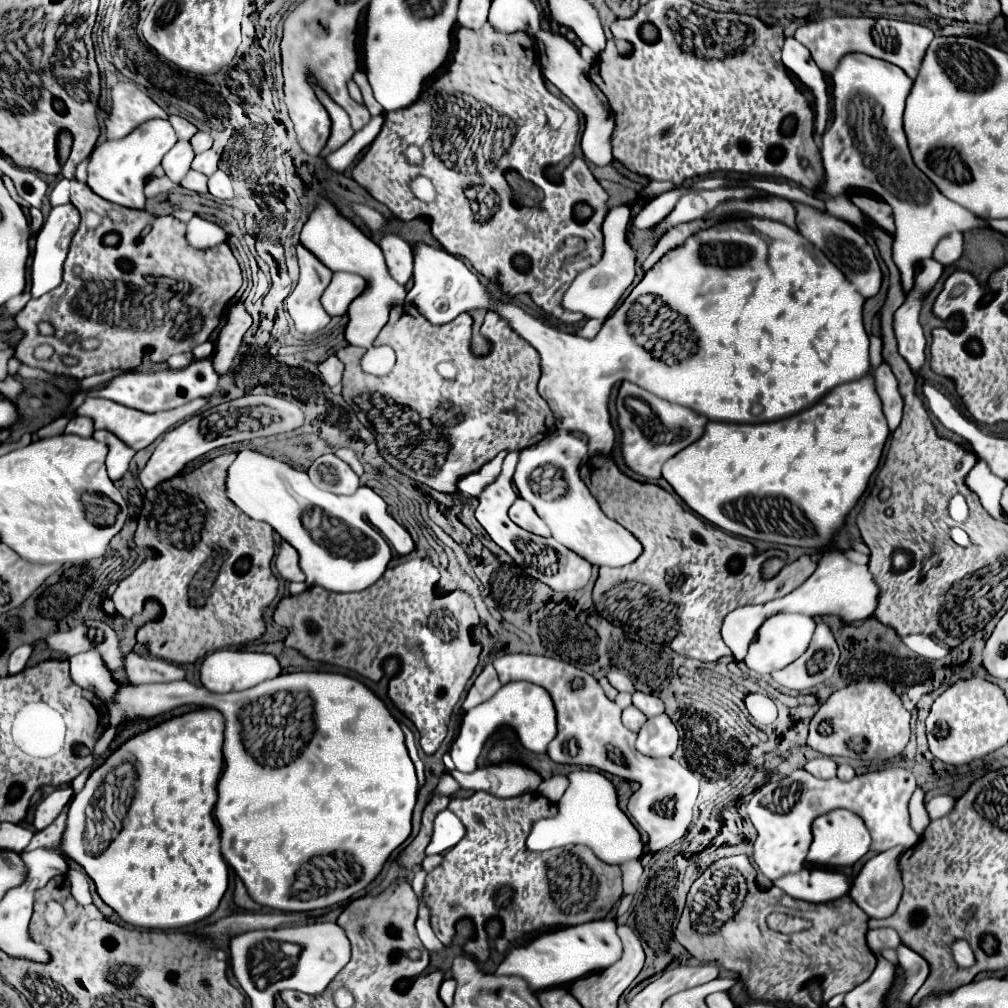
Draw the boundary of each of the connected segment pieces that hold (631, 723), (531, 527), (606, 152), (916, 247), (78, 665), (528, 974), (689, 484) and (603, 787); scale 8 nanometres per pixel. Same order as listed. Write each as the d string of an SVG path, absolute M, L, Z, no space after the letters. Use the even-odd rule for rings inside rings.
M629 706L623 710L623 724L633 730L633 732L639 732L639 728L645 724L645 714L641 710L637 710L635 706Z
M517 498L517 500L513 502L513 506L509 508L509 518L511 518L517 526L521 526L521 528L525 528L525 530L529 530L529 532L533 532L533 534L551 536L549 528L547 528L547 526L543 524L543 520L537 516L537 512L533 510L533 506L529 506L529 502L525 502L525 500L521 500L521 498Z
M541 28L537 32L537 38L543 40L543 48L541 50L541 66L543 66L543 76L557 86L585 116L585 132L583 132L583 154L587 160L591 160L597 166L609 166L613 162L613 152L611 152L611 134L615 130L615 116L609 108L609 102L605 98L605 94L589 80L589 76L585 72L589 72L591 64L583 60L581 52L577 50L577 46L573 42L569 42L565 36L553 32L553 30L545 30Z
M845 54L831 76L835 120L821 136L825 176L841 176L841 184L857 184L889 202L895 214L893 260L901 272L903 290L909 292L915 284L917 264L931 258L933 248L943 236L953 230L967 232L987 226L967 208L945 198L913 164L903 132L903 108L913 80L901 68L865 54Z
M81 652L69 658L69 662L71 662L71 678L75 684L95 692L95 696L99 696L103 702L109 702L113 698L117 682L101 662L99 652Z
M611 918L595 920L589 924L559 928L555 932L547 932L535 938L527 946L513 948L505 960L495 970L497 976L519 976L523 978L533 992L553 988L553 986L567 986L573 980L605 970L609 964L621 958L621 940L617 936L617 924Z
M861 378L843 386L837 386L833 392L829 392L821 402L817 402L815 406L801 410L799 414L793 414L789 418L783 420L775 420L775 422L765 422L765 424L725 424L725 422L709 422L705 428L705 434L693 442L689 448L681 450L677 456L673 456L671 460L667 460L663 464L663 478L673 486L673 490L681 496L681 500L693 510L697 512L701 518L705 518L707 522L715 524L717 528L735 534L735 536L745 536L751 540L765 540L765 542L773 542L773 544L791 544L791 546L805 546L805 548L821 548L823 544L829 542L829 538L833 536L833 532L843 524L843 518L849 514L849 510L857 504L859 496L865 492L871 474L875 472L875 468L879 466L879 458L881 458L881 450L883 444L889 436L889 428L885 424L885 416L883 416L883 408L881 408L881 400L875 390L873 390L873 380L871 378Z
M587 768L573 770L569 774L569 788L565 790L557 806L557 816L533 824L533 830L527 838L529 850L543 852L567 844L583 844L589 846L595 852L595 856L607 864L621 864L643 854L643 842L637 828L617 806L615 786L601 772Z

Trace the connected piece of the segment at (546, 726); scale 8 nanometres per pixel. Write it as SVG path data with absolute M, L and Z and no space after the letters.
M509 682L501 686L501 690L491 700L487 700L477 708L471 708L463 716L461 732L451 746L451 760L455 762L455 768L459 772L473 772L477 768L477 760L481 756L483 744L499 726L511 726L517 732L523 748L527 748L529 752L545 752L547 744L557 734L555 708L549 692L531 682Z

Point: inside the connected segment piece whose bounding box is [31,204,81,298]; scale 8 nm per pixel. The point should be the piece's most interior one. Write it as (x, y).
(53, 241)

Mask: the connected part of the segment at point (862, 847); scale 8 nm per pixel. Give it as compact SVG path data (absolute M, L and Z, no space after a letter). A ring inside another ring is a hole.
M831 810L831 812L815 818L811 832L813 832L813 842L811 842L809 854L807 854L809 864L833 866L833 868L853 866L871 846L871 834L865 826L863 818L849 810Z

